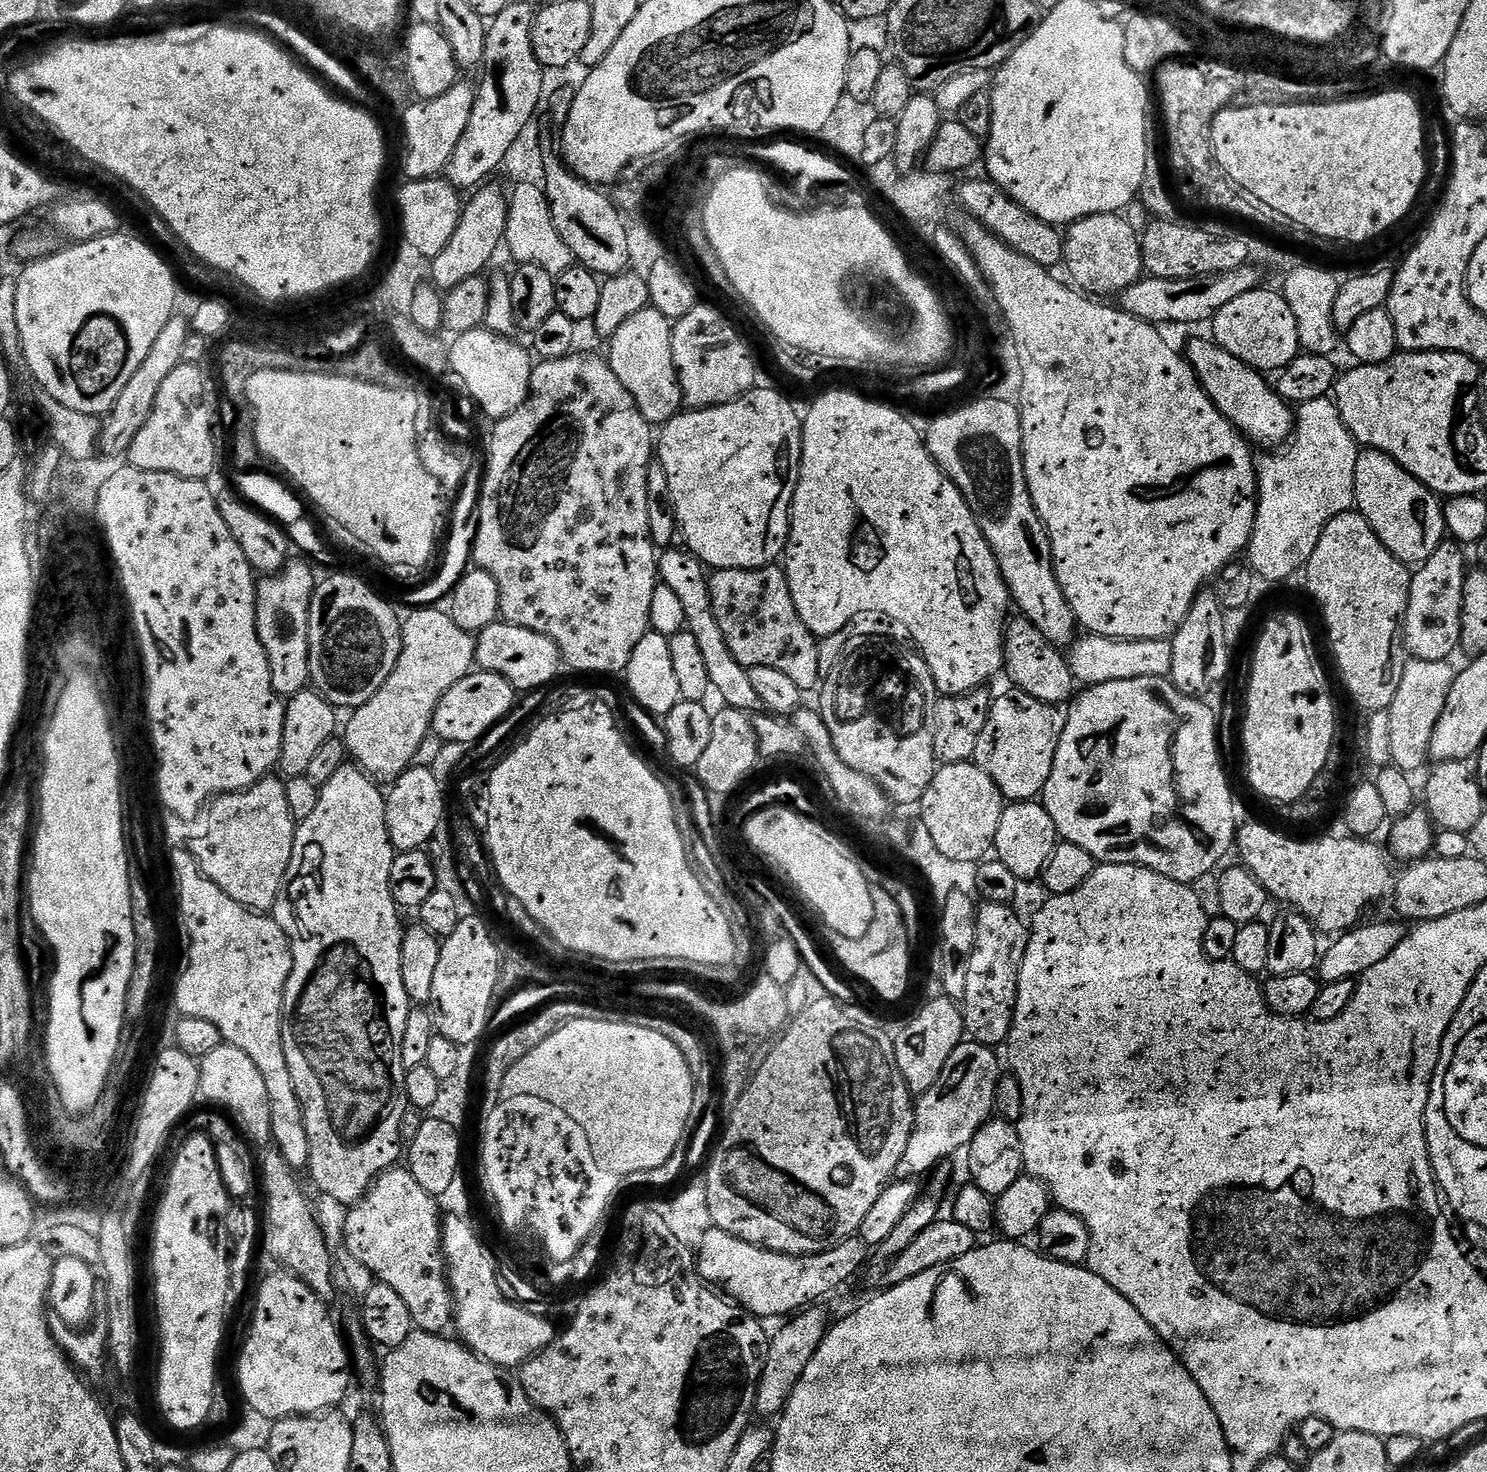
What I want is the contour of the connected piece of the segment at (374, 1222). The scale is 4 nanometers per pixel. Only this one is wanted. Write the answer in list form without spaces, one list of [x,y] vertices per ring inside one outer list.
[[[397,1166],[383,1172],[376,1183],[368,1189],[367,1196],[358,1204],[347,1209],[348,1217],[344,1220],[344,1244],[347,1255],[358,1258],[376,1277],[377,1281],[391,1288],[406,1302],[410,1310],[413,1325],[421,1332],[445,1331],[444,1327],[454,1320],[454,1301],[452,1286],[448,1282],[448,1265],[444,1259],[444,1230],[442,1227],[442,1211],[437,1197],[432,1196],[422,1186],[418,1186],[418,1178],[408,1171],[407,1167]]]

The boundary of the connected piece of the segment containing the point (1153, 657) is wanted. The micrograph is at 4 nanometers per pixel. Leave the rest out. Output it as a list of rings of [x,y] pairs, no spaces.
[[[1084,634],[1071,645],[1067,658],[1076,681],[1081,685],[1091,686],[1102,682],[1122,682],[1126,678],[1171,677],[1171,650],[1168,640],[1111,640],[1105,636]]]

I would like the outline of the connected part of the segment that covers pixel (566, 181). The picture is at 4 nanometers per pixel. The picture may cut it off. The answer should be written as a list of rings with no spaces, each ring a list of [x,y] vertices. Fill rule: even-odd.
[[[546,148],[543,149],[542,158],[545,168],[542,187],[551,208],[553,224],[573,252],[575,261],[604,278],[627,271],[631,265],[628,239],[622,215],[609,195],[574,175],[559,153],[554,154]]]

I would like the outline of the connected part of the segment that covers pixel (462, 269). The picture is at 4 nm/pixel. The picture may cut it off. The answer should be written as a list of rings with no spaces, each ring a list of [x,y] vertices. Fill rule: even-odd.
[[[485,183],[475,189],[469,195],[472,196],[469,200],[467,197],[460,214],[458,230],[454,230],[454,238],[446,242],[446,250],[442,250],[442,254],[431,257],[430,280],[437,289],[447,290],[458,286],[458,282],[466,282],[466,278],[481,275],[485,271],[483,268],[495,258],[496,251],[505,243],[509,193],[492,183]]]

